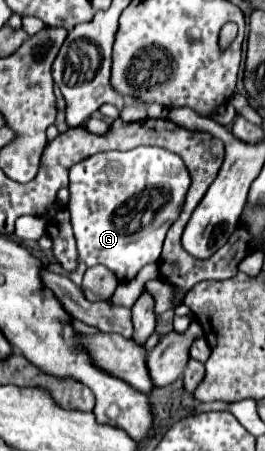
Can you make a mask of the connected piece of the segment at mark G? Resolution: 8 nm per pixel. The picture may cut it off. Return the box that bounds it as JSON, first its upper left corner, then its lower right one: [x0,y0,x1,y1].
[69,147,189,283]

